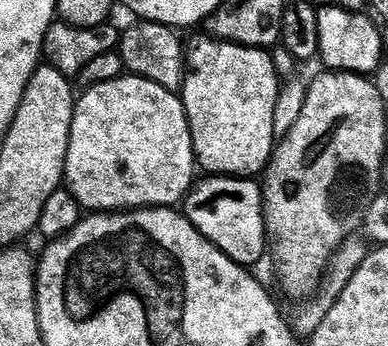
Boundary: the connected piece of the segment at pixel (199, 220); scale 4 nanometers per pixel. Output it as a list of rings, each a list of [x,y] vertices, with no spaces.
[[[216,175],[210,176],[209,181],[202,183],[194,184],[190,194],[185,198],[183,202],[183,212],[186,217],[188,217],[190,223],[193,225],[193,228],[199,230],[202,235],[209,240],[209,242],[216,247],[219,251],[223,251],[226,255],[229,256],[230,261],[234,261],[237,265],[242,267],[253,267],[253,264],[260,259],[261,256],[266,256],[267,253],[267,238],[265,235],[265,198],[263,196],[263,189],[256,180],[246,179],[244,177],[219,177]]]

